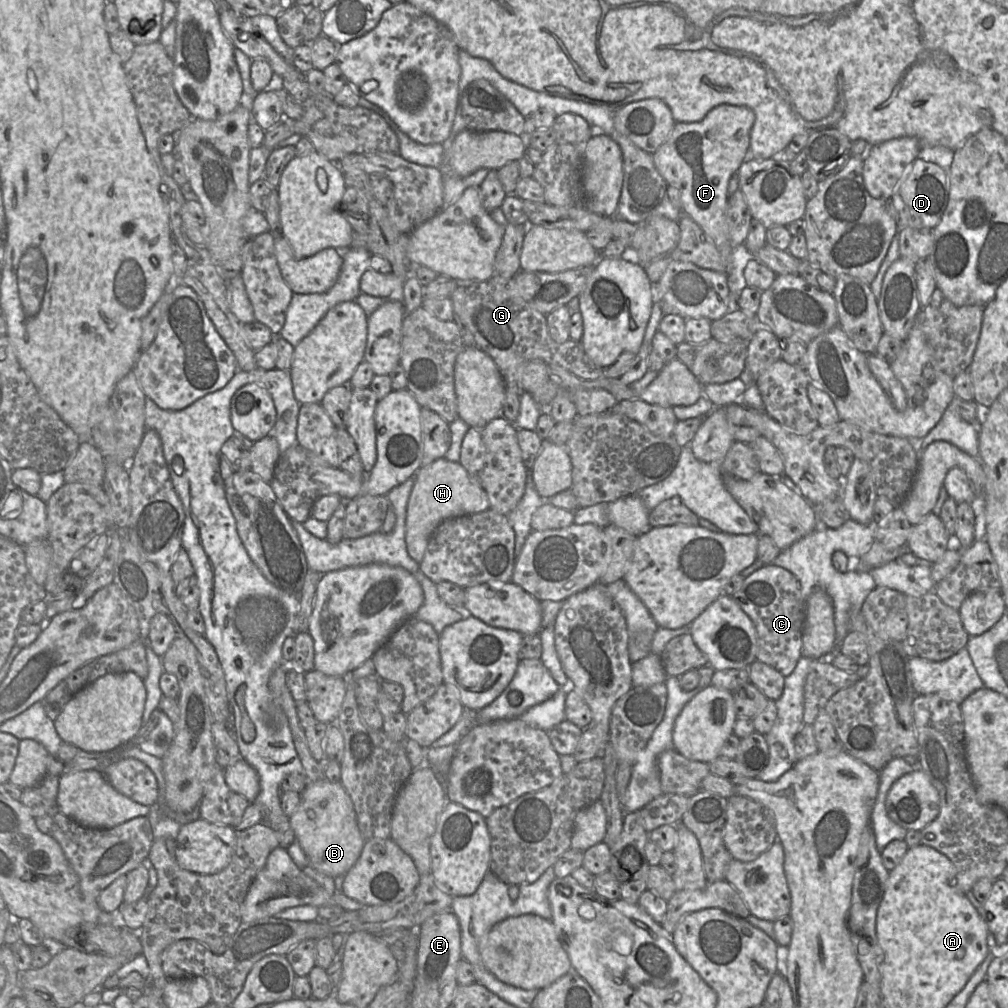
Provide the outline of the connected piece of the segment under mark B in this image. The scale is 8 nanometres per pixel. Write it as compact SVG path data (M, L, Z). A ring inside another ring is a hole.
M326 778L309 781L301 792L301 802L289 817L290 828L294 831L308 864L322 874L336 878L345 875L359 859L365 840L358 827L353 802L341 782L331 782Z

